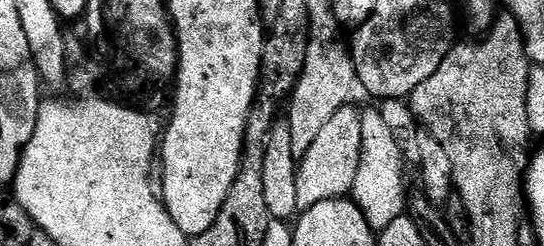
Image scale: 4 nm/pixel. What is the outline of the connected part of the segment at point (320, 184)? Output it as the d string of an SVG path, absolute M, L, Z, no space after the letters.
M347 106L336 110L328 123L320 130L316 142L308 148L308 154L298 165L296 196L299 209L316 206L316 202L342 198L353 189L356 174L362 161L362 113L356 107Z

